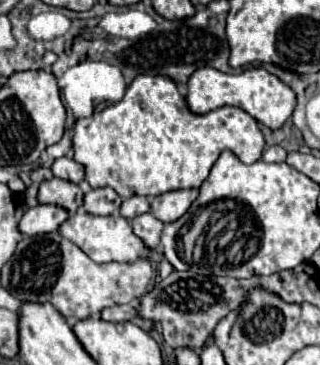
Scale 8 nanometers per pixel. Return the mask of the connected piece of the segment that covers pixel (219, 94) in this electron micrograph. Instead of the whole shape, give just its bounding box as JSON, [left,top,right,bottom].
[186,68,296,130]

